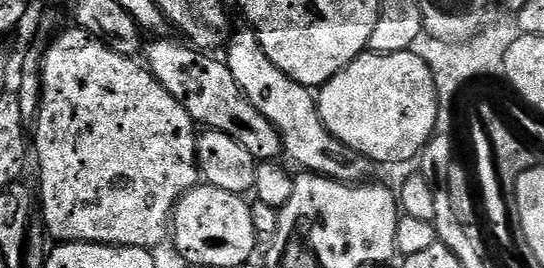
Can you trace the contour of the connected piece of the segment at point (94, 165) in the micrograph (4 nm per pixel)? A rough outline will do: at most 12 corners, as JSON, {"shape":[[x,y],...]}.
{"shape":[[84,29],[41,57],[52,242],[158,250],[197,122]]}

